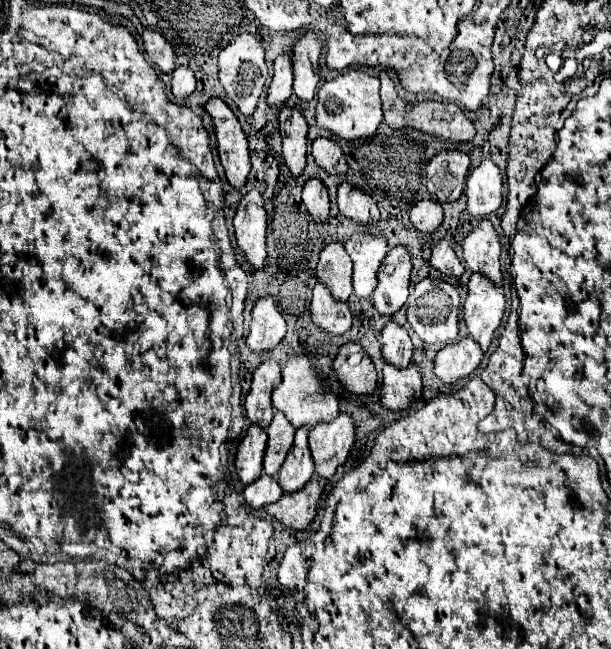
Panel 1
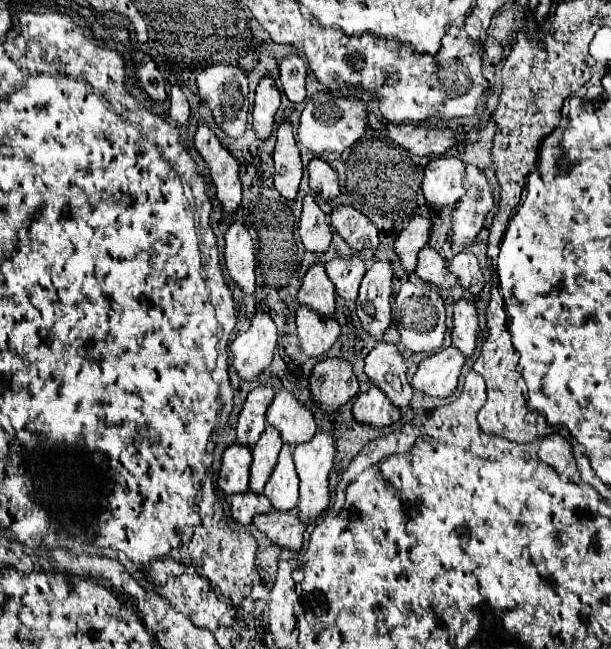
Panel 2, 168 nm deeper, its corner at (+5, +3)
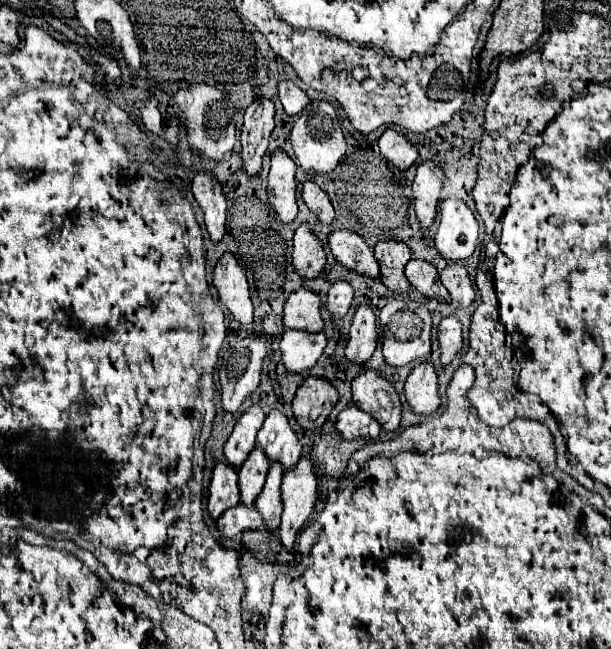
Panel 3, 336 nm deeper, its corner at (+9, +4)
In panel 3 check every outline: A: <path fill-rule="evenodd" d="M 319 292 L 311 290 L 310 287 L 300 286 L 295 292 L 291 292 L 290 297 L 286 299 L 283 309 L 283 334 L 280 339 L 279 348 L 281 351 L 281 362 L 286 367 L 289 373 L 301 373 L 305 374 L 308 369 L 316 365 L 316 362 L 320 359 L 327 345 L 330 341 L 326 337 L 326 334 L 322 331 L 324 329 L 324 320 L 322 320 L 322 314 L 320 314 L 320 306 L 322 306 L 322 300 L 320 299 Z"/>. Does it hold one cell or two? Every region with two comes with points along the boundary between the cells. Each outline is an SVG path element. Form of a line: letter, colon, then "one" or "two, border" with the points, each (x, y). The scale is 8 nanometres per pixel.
A: two, border (283, 329), (285, 327), (293, 327), (312, 332), (321, 331)

